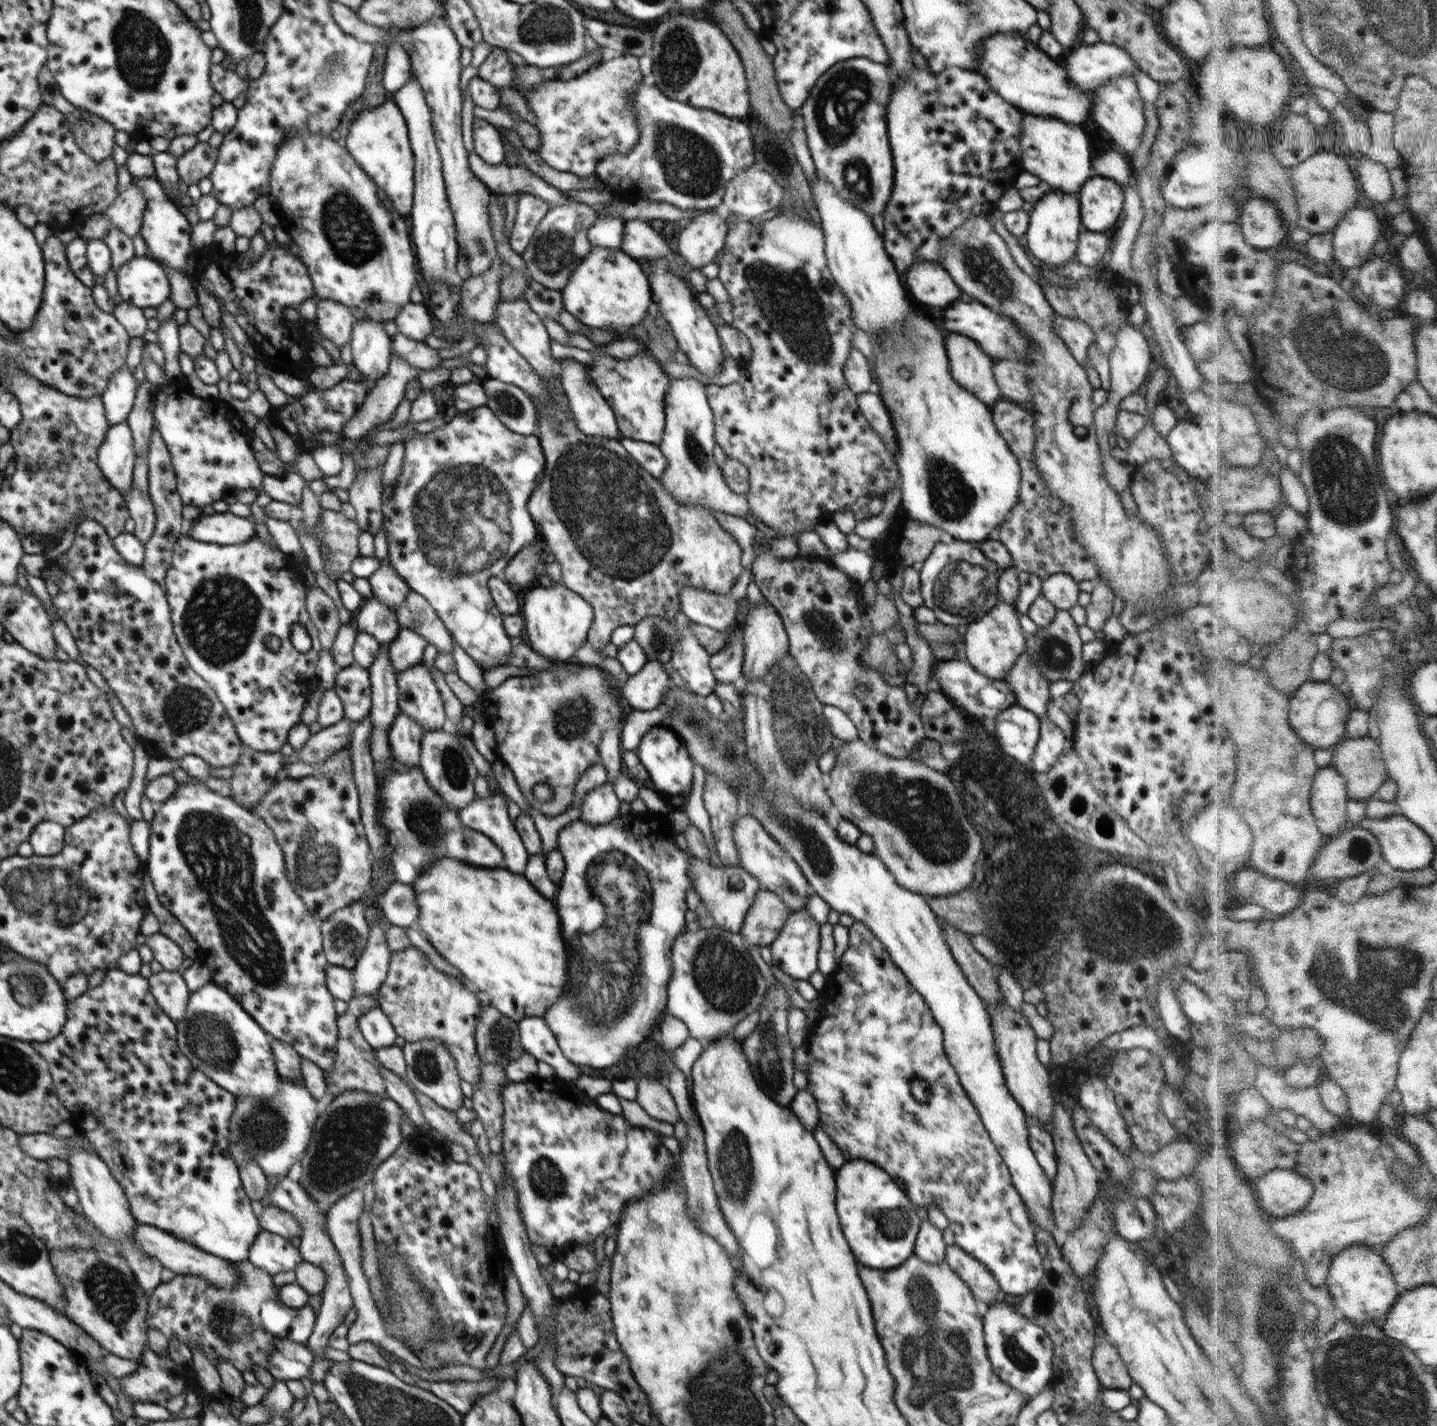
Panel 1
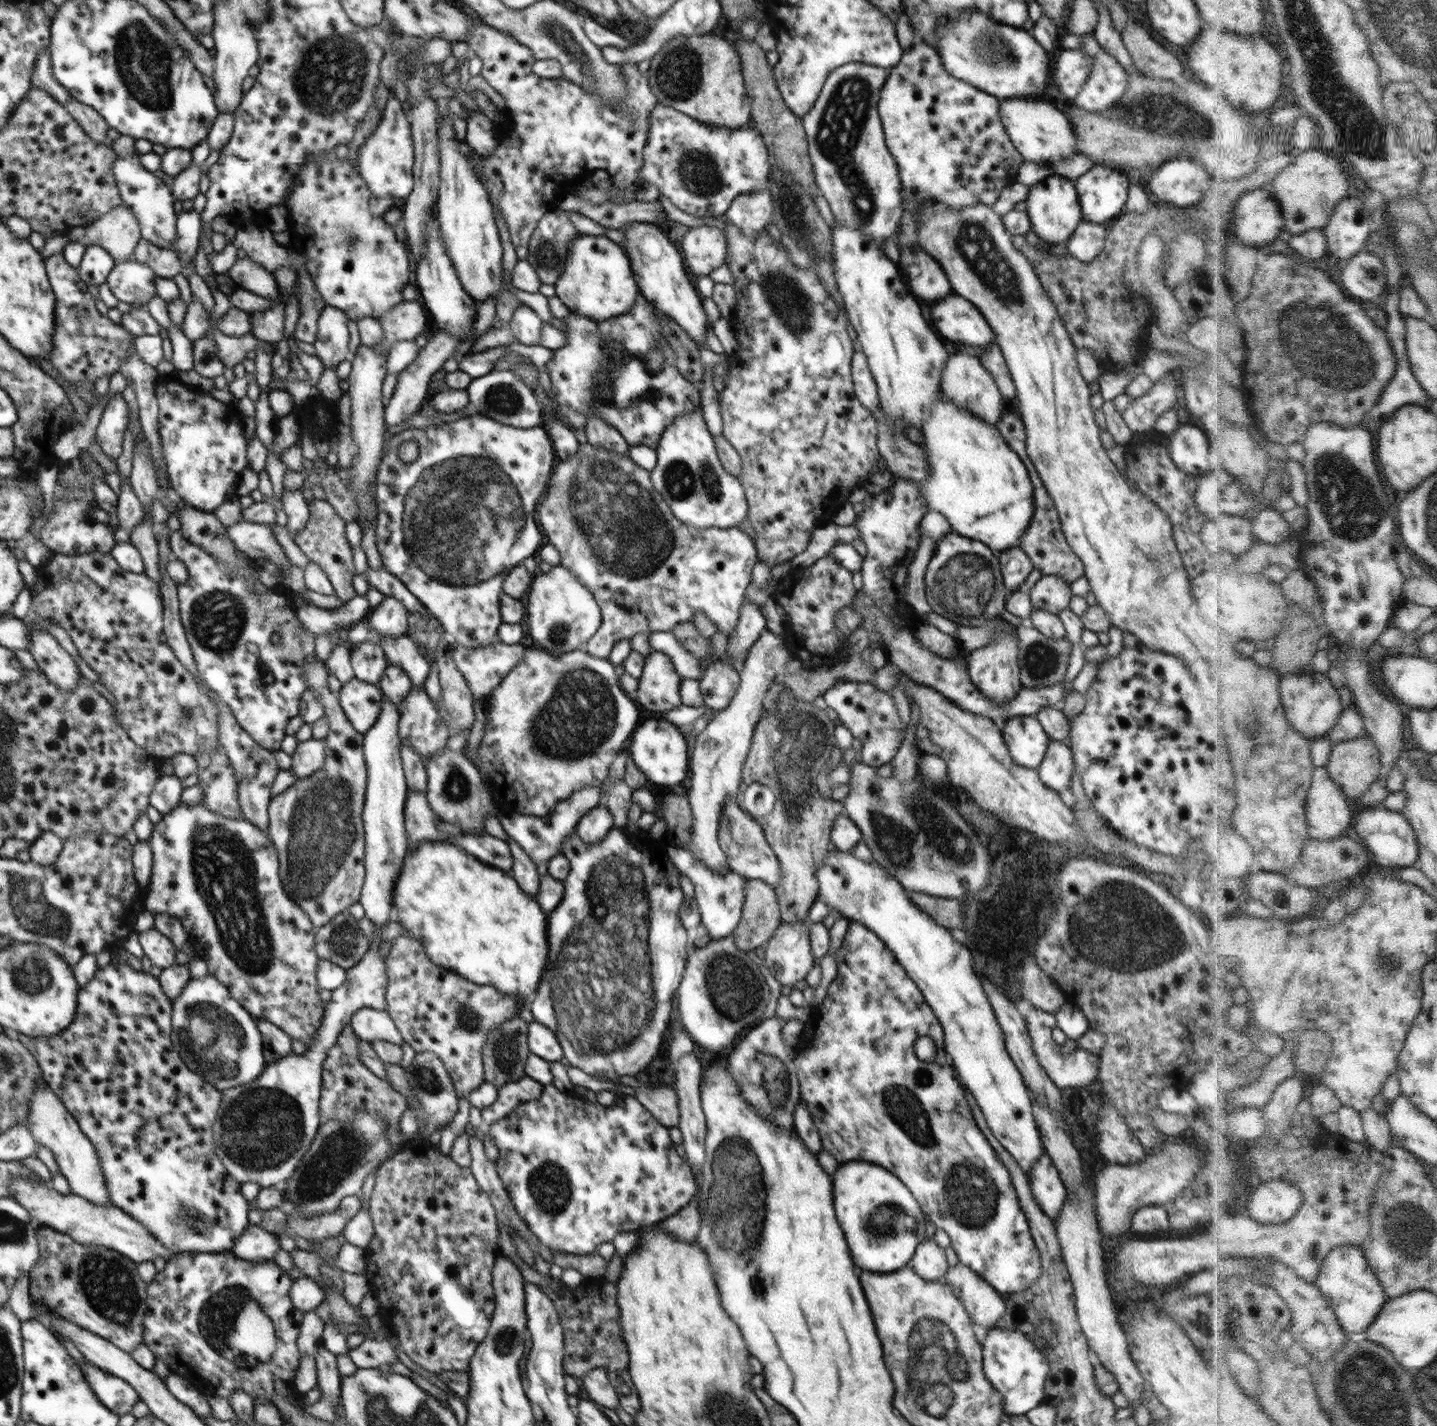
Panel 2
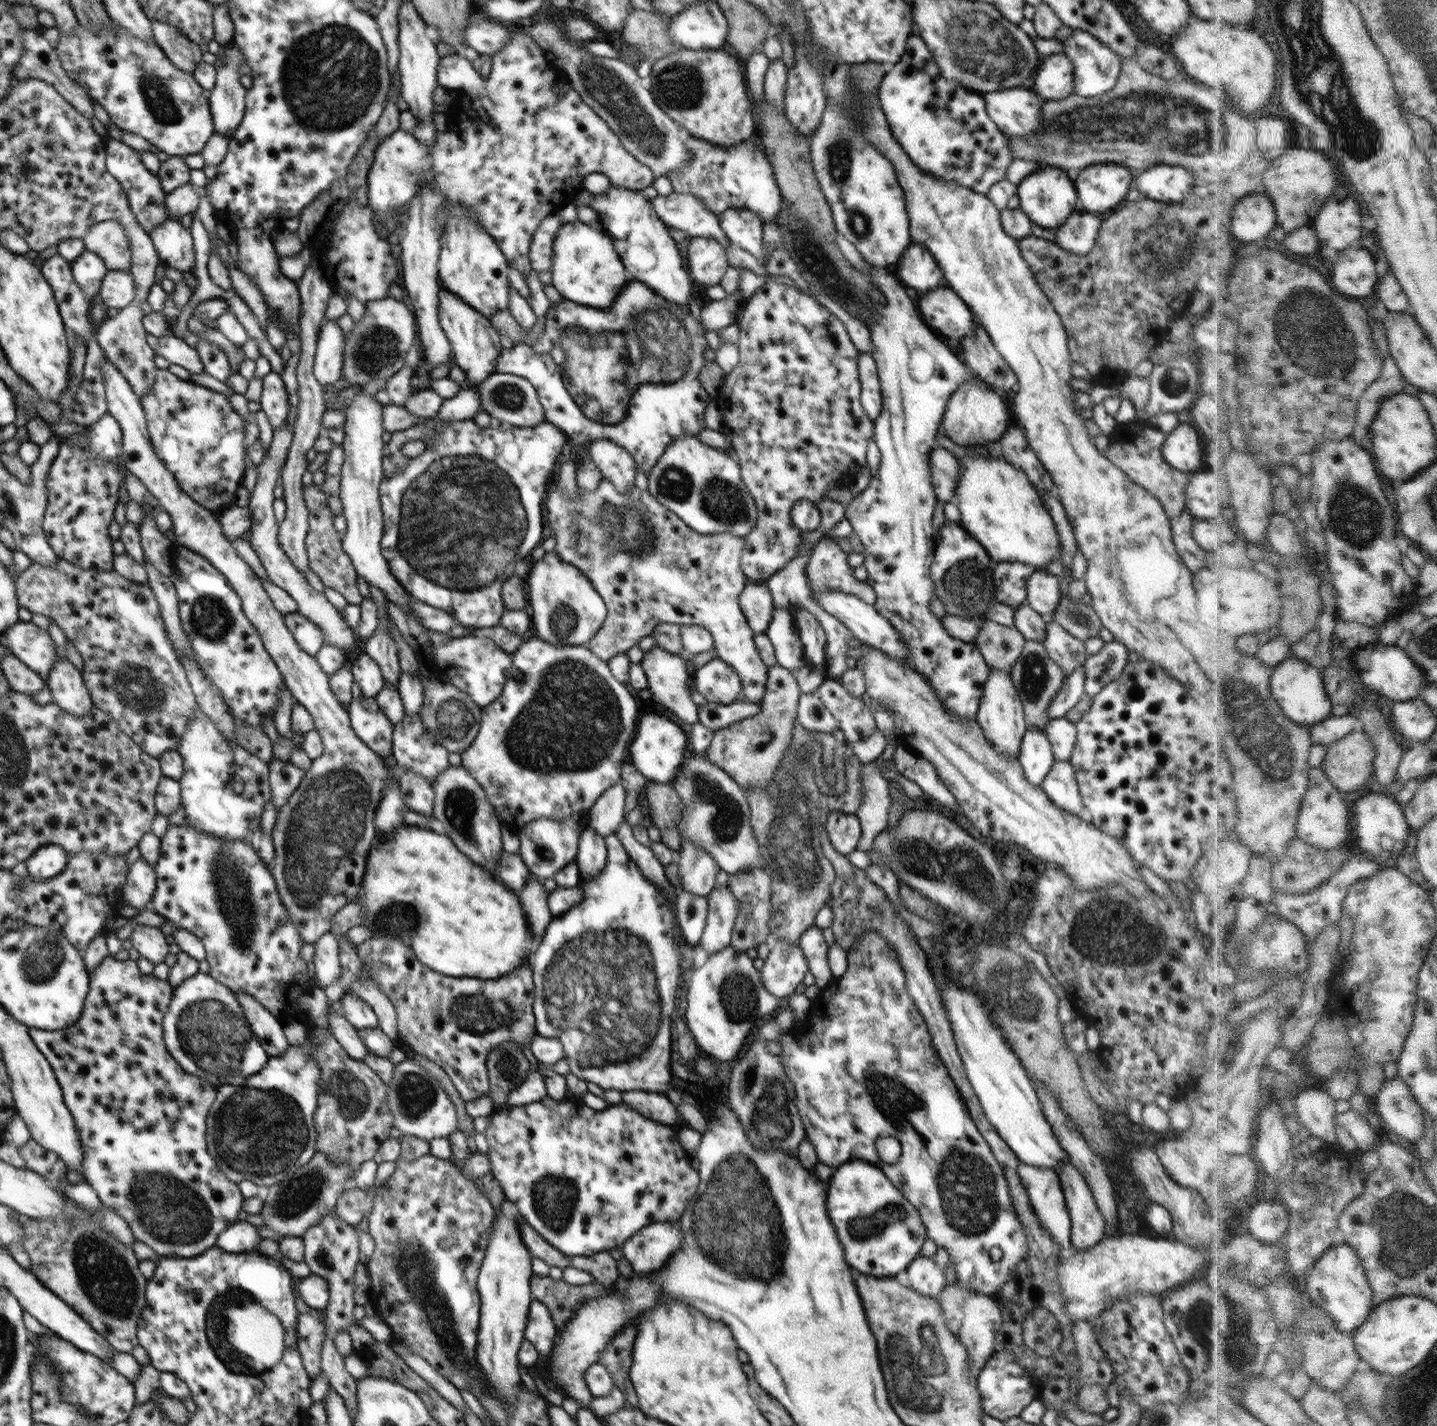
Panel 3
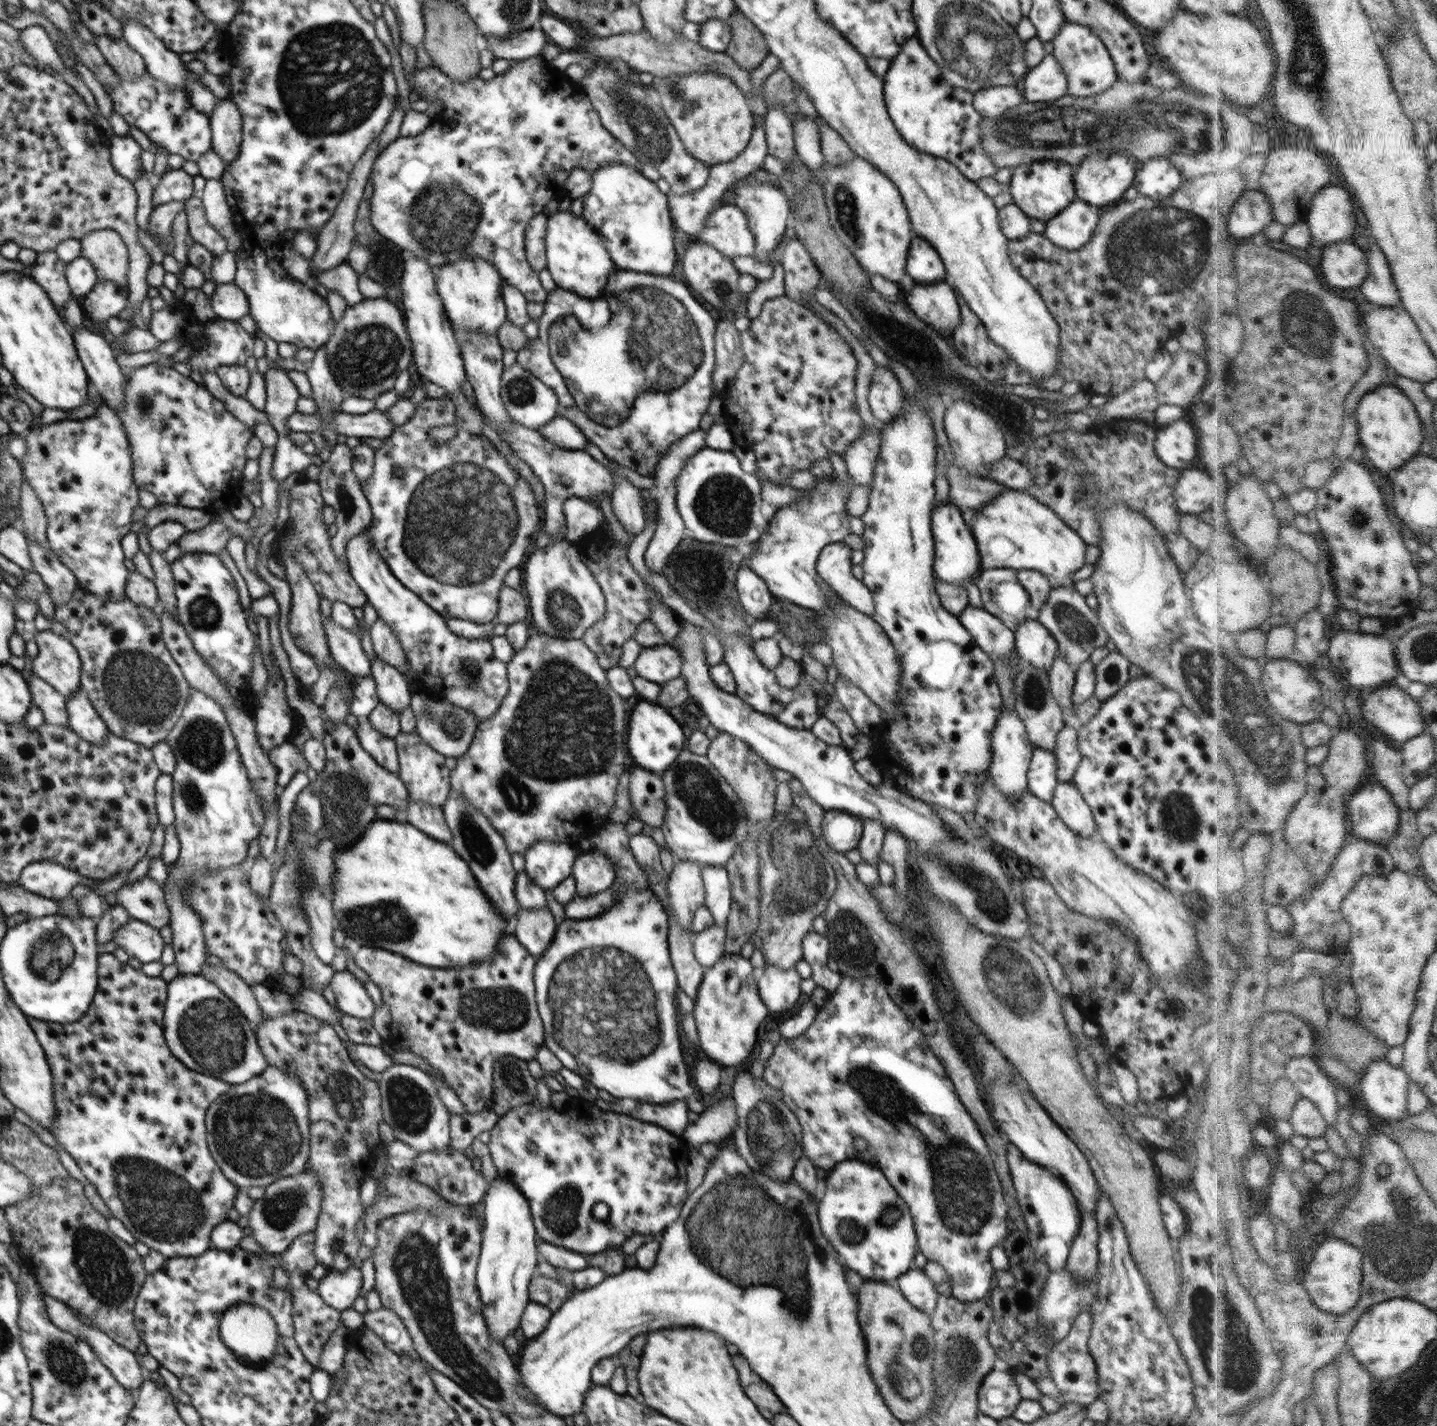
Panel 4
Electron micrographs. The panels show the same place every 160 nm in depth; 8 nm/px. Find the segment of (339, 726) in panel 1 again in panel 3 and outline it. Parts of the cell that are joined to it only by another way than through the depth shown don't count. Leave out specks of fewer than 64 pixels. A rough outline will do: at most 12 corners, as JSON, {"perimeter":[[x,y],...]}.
{"perimeter":[[290,762],[284,774],[269,763],[270,800],[276,814],[299,788],[306,772]]}

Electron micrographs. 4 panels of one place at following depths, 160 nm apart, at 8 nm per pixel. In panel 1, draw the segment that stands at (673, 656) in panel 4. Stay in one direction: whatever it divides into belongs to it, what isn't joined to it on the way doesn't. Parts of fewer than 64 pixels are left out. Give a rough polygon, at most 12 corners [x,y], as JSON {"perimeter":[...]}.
{"perimeter":[[652,659],[618,685],[637,711],[654,710],[669,691],[663,662]]}

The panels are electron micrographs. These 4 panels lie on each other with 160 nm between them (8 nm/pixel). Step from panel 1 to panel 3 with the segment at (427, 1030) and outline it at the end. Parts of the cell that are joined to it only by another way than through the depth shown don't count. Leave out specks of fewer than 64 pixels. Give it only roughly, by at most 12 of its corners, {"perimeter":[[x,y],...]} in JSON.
{"perimeter":[[401,940],[355,948],[400,1042],[465,1102],[487,1058],[537,1035],[528,960],[494,980],[422,964]]}

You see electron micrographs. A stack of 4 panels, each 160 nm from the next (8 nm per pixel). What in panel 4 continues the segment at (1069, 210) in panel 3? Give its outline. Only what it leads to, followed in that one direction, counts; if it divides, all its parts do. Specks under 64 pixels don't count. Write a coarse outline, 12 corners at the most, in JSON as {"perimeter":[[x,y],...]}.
{"perimeter":[[1042,159],[1014,168],[1013,203],[1046,222],[1077,198],[1072,167]]}

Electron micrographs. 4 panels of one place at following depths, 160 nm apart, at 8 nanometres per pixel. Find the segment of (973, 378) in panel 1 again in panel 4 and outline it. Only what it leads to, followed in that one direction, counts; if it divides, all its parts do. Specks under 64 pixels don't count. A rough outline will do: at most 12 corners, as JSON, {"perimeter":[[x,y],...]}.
{"perimeter":[[963,400],[944,413],[953,464],[986,478],[1005,456],[991,415]]}

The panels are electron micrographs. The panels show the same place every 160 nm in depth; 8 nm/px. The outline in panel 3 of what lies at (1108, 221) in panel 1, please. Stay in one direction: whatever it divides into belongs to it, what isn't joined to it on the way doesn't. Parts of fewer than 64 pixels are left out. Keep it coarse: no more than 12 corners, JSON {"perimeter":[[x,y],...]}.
{"perimeter":[[1118,163],[1081,169],[1079,208],[1103,217],[1126,201],[1132,173]]}

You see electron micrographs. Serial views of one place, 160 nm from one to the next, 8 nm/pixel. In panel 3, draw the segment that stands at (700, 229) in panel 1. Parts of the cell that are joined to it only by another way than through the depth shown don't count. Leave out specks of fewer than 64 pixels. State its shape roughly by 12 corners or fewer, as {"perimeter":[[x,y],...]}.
{"perimeter":[[691,237],[686,258],[692,282],[720,285],[729,267],[714,238]]}

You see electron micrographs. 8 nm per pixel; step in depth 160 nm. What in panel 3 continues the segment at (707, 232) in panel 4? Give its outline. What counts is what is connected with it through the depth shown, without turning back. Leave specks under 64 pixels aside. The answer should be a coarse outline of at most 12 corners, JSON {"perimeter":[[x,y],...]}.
{"perimeter":[[747,208],[717,215],[731,244],[763,256],[761,216]]}

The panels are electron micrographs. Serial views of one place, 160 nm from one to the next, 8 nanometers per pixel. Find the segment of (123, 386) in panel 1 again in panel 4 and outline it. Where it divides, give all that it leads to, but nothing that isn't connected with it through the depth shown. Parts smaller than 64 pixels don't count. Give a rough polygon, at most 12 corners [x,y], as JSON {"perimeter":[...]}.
{"perimeter":[[31,427],[23,480],[80,587],[122,600],[140,495],[126,431]]}

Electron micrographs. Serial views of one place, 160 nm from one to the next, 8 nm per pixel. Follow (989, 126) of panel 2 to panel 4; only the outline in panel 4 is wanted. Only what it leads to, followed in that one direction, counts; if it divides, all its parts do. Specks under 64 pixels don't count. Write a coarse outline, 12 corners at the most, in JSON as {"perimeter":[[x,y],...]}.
{"perimeter":[[917,36],[882,79],[912,148],[975,183],[998,170],[980,145],[973,94]]}

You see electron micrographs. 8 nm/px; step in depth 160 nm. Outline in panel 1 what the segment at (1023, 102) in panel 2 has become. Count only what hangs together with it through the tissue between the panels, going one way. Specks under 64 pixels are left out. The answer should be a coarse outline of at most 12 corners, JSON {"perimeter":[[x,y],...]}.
{"perimeter":[[1023,111],[1021,165],[1078,196],[1094,176],[1086,128]]}

